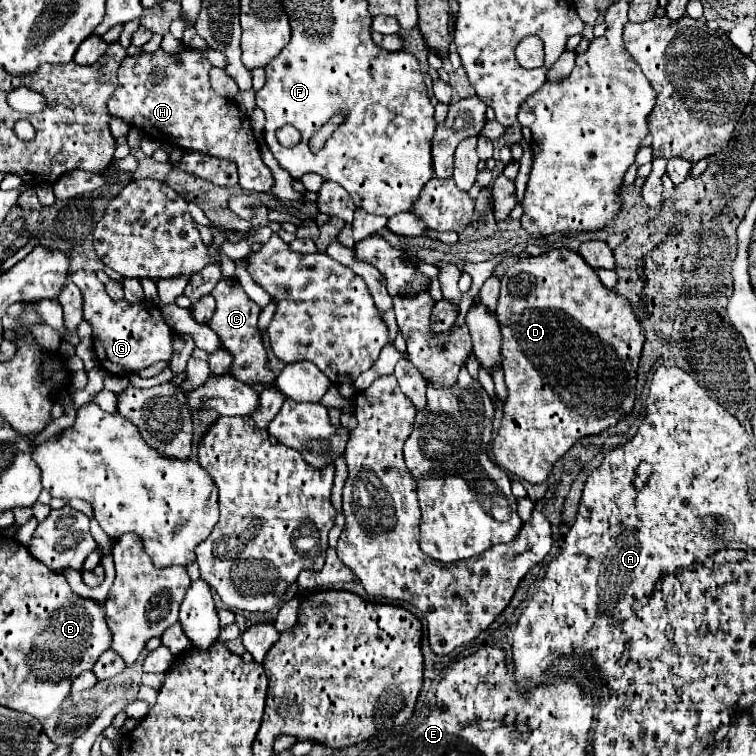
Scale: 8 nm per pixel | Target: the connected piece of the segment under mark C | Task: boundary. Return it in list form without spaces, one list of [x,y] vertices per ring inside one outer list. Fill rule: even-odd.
[[[221,279],[211,295],[217,301],[217,309],[209,327],[219,335],[221,345],[223,345],[223,349],[209,353],[211,373],[221,375],[221,373],[227,373],[231,367],[231,373],[243,383],[253,383],[253,381],[271,383],[273,373],[269,371],[269,365],[267,365],[267,351],[263,347],[261,335],[257,333],[257,319],[259,319],[261,307],[247,297],[247,293],[243,291],[237,279]],[[231,355],[233,355],[233,365],[231,365]]]

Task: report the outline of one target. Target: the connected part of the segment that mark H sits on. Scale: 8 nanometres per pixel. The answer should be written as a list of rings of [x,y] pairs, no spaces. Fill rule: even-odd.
[[[159,49],[155,53],[127,55],[119,67],[119,73],[117,73],[119,85],[117,85],[115,93],[111,95],[111,99],[107,101],[107,109],[113,117],[121,117],[133,129],[141,129],[141,133],[153,137],[159,143],[171,143],[173,147],[179,147],[179,149],[199,151],[205,155],[213,155],[213,157],[237,163],[239,185],[247,191],[267,193],[267,191],[271,191],[275,181],[273,181],[271,171],[261,161],[249,117],[239,111],[235,101],[213,93],[213,87],[209,83],[209,69],[211,69],[211,63],[207,59],[203,59],[199,49],[185,49],[177,55],[165,53],[163,49]]]

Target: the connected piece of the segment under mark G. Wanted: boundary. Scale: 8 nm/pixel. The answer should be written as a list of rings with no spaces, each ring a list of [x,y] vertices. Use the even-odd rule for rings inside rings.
[[[79,269],[71,273],[71,281],[81,289],[83,317],[93,325],[93,347],[103,369],[113,375],[127,375],[129,371],[141,371],[159,361],[169,361],[173,355],[173,331],[165,323],[157,305],[149,301],[139,305],[131,305],[127,301],[113,303],[95,271]]]

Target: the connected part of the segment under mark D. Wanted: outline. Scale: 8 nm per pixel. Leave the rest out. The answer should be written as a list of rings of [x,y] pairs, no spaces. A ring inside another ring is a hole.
[[[551,249],[543,255],[521,259],[501,277],[497,319],[503,331],[503,371],[509,389],[501,427],[493,439],[499,467],[527,483],[543,483],[553,465],[583,437],[599,435],[633,411],[635,383],[645,331],[631,303],[609,291],[571,249]]]

